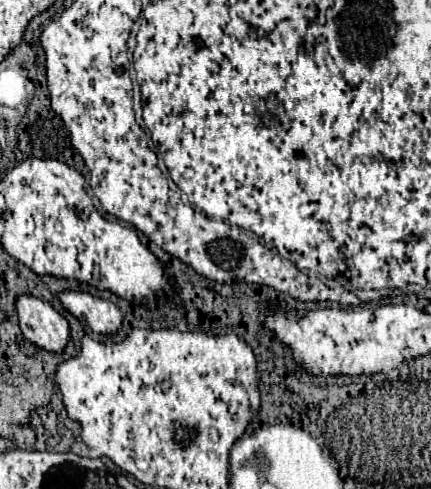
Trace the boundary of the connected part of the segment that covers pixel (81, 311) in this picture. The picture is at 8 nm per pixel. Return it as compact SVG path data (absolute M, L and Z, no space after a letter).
M62 292L60 294L60 302L64 304L64 308L78 318L80 324L92 328L92 332L96 334L118 334L120 326L122 326L122 314L120 310L102 298L94 298L86 292Z

